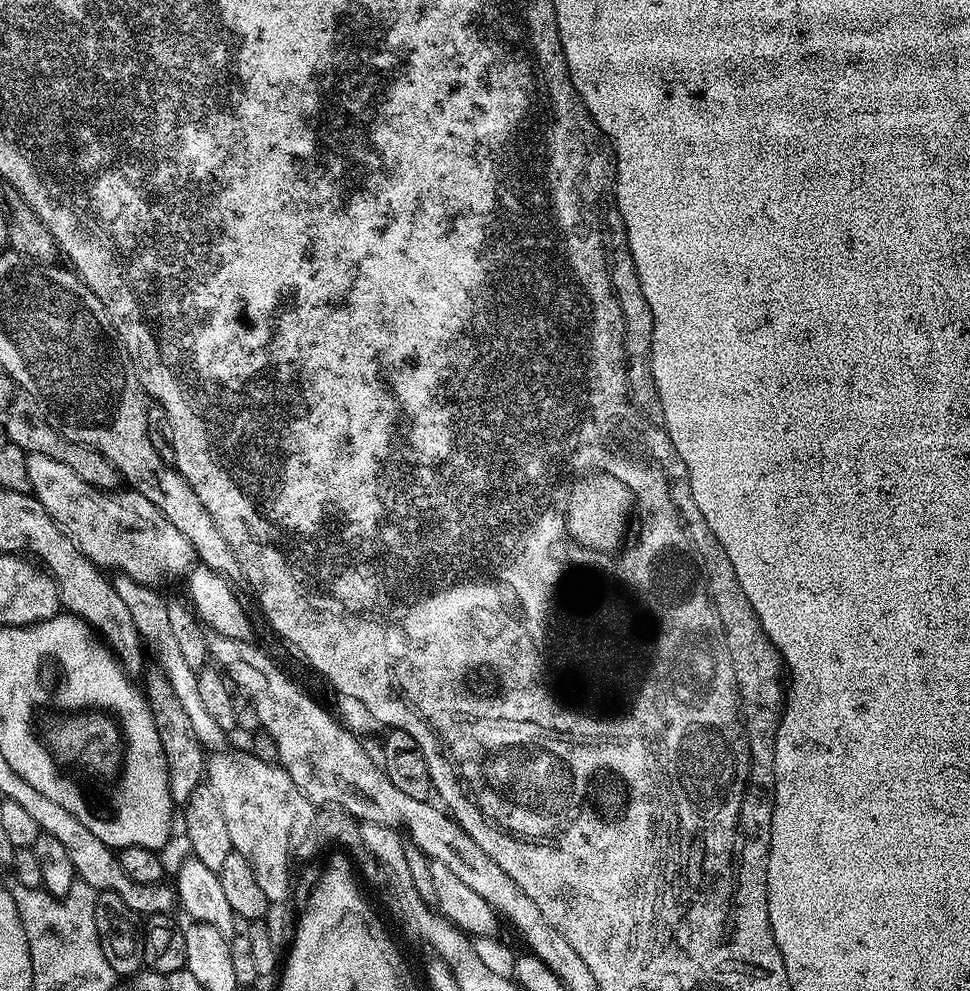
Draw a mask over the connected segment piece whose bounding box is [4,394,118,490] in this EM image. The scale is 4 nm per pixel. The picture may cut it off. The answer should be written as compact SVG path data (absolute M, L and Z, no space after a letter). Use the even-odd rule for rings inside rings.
M17 395L5 416L8 416L4 420L4 432L8 435L6 436L7 443L16 444L24 453L46 454L46 458L54 458L54 462L62 462L66 466L70 466L70 470L74 470L74 474L78 474L78 478L82 478L82 482L95 488L112 490L117 487L118 473L112 467L111 462L98 450L60 436L58 430L54 430L48 425L47 419L41 415L37 405L27 395Z

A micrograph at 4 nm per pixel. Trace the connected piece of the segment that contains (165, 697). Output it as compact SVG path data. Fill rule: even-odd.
M158 676L148 688L145 687L144 693L154 718L155 729L158 731L163 756L166 758L167 785L170 786L172 803L176 806L183 806L187 804L194 790L205 779L208 761L206 749L195 737L190 718L179 705L178 698L175 697L174 690L170 688L168 680Z

